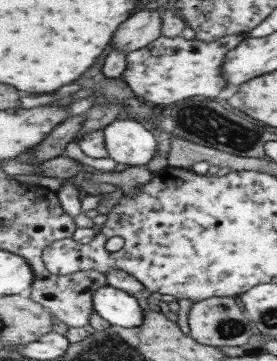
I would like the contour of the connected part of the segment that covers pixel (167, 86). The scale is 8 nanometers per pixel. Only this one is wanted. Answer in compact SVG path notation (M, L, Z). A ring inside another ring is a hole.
M241 34L224 35L205 42L195 38L185 40L180 35L174 38L159 36L145 47L128 54L129 65L122 79L137 96L162 107L195 96L212 99L225 96L228 93L225 87L227 82L219 69L225 53L239 45L244 38Z

